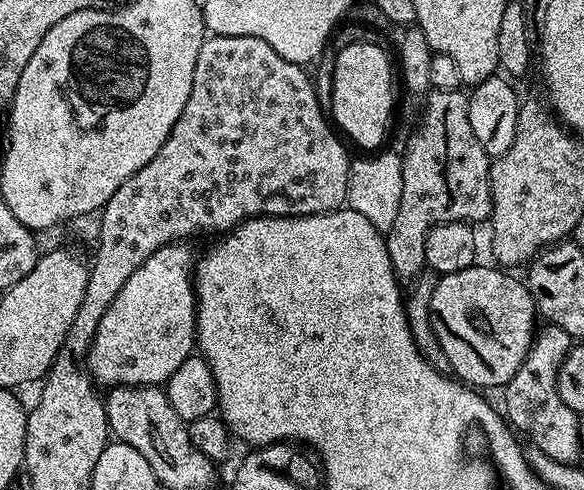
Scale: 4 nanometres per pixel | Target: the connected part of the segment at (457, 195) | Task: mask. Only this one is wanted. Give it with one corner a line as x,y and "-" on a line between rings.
432,90
426,96
423,116
419,119
419,128
407,139
407,148
402,148
401,158
401,205
397,205
397,218
385,233
389,261
395,270
395,276
401,281
414,280
424,274
425,237
431,228
442,223
469,223
490,220
491,217
491,164
492,156
481,149
481,141
473,137
473,125
469,125
469,98
462,90

